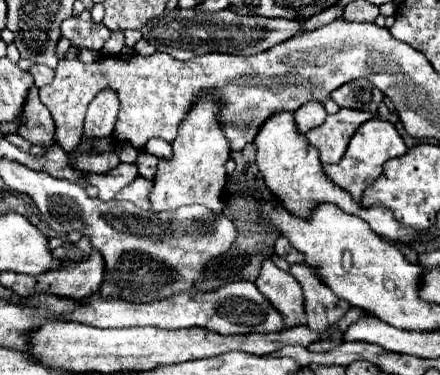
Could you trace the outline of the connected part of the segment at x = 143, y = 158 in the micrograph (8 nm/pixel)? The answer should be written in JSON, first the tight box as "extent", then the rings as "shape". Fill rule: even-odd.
{"extent":[136,153,158,179],"shape":[[[140,153],[136,159],[136,167],[140,167],[140,177],[144,177],[144,179],[154,177],[156,165],[158,165],[158,157],[154,157],[150,153]]]}

